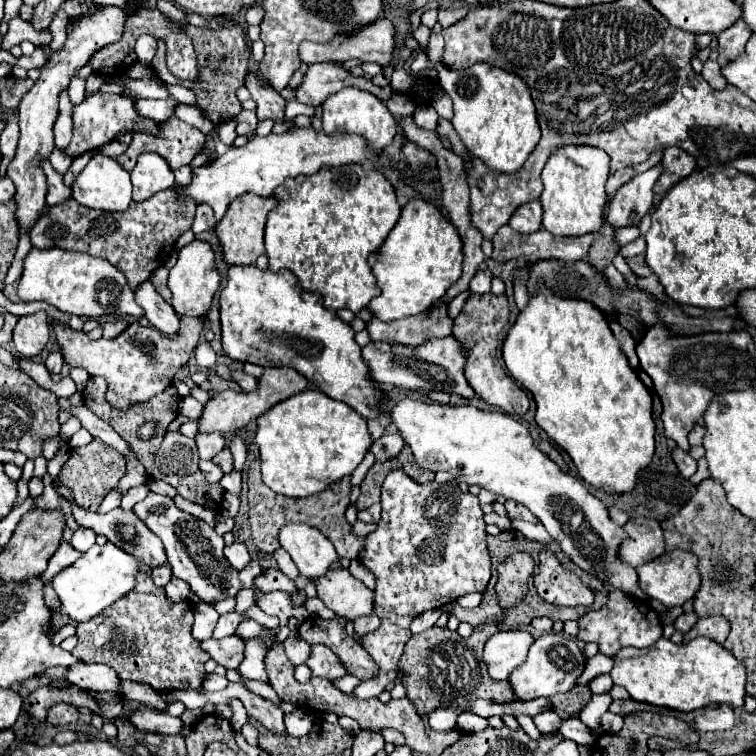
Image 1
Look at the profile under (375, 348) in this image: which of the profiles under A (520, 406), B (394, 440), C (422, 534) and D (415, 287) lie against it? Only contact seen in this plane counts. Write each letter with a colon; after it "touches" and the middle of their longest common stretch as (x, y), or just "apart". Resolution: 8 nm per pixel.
A: touches (464, 363)
B: apart
C: apart
D: apart

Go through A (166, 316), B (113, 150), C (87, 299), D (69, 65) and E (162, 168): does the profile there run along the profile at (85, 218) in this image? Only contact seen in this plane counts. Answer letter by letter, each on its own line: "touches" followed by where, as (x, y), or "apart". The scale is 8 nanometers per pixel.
A: touches (141, 283)
B: apart
C: touches (91, 255)
D: touches (34, 223)
E: touches (155, 193)

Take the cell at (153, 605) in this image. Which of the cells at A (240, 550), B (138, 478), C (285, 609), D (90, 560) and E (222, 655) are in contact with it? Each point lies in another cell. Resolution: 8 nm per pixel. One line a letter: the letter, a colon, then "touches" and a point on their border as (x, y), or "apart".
A: apart
B: apart
C: apart
D: touches (114, 601)
E: touches (204, 650)

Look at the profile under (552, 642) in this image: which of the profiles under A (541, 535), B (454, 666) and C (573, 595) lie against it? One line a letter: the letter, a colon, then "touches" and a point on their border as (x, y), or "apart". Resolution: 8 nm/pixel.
A: apart
B: touches (512, 690)
C: apart

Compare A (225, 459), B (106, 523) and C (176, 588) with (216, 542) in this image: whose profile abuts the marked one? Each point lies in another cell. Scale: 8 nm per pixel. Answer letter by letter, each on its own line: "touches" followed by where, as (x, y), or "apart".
A: apart
B: touches (153, 533)
C: touches (184, 581)

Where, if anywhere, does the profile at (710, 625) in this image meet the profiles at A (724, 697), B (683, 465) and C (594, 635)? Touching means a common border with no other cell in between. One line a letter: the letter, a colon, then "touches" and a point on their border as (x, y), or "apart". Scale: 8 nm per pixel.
A: touches (705, 637)
B: apart
C: apart

